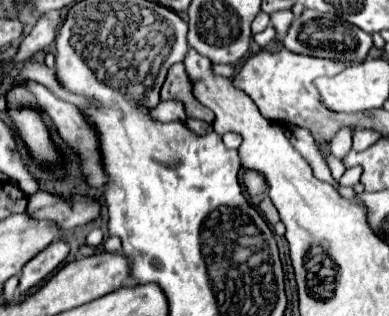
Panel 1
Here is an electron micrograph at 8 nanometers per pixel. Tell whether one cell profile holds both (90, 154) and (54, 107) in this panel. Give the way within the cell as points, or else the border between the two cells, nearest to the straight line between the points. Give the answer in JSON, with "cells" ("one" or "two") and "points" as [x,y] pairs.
{"cells":"one","points":[[58,105]]}

